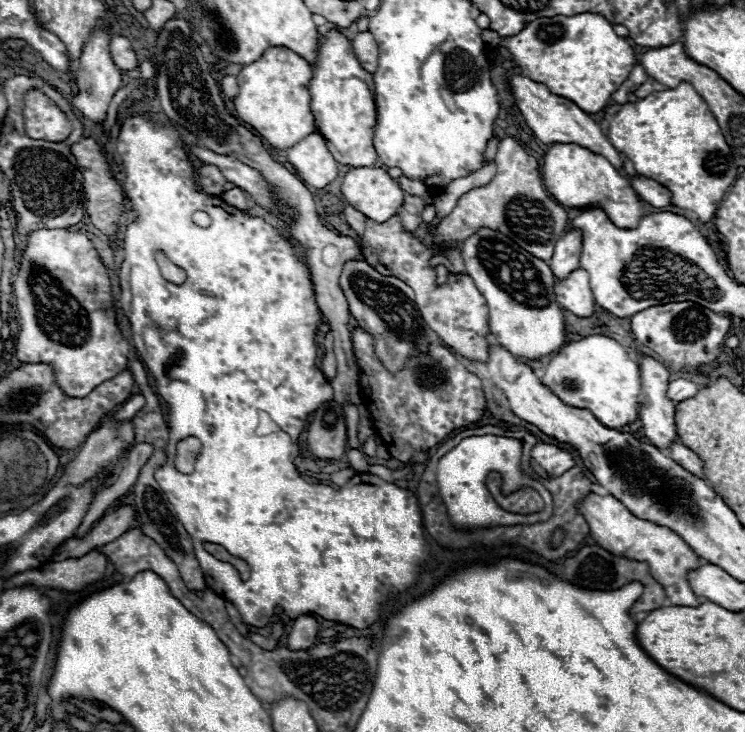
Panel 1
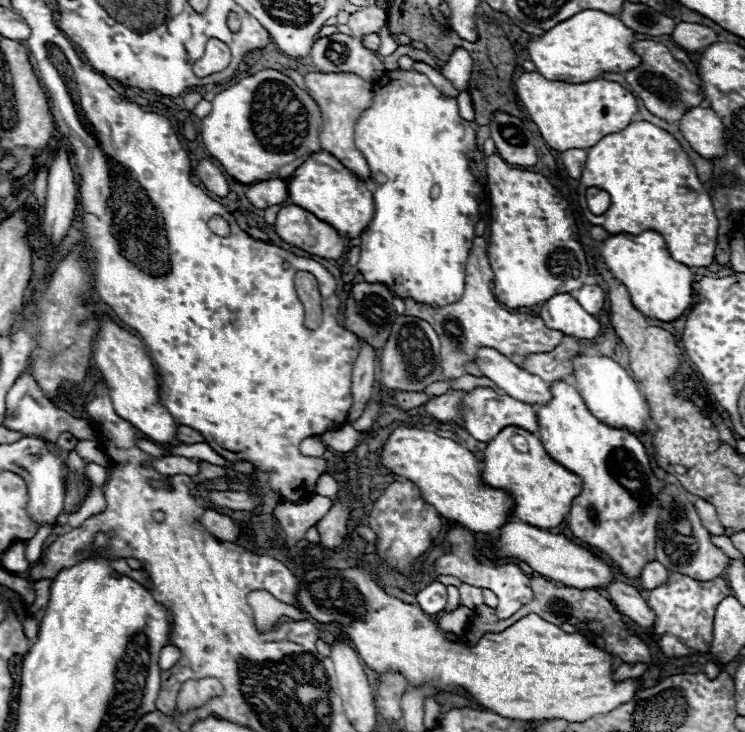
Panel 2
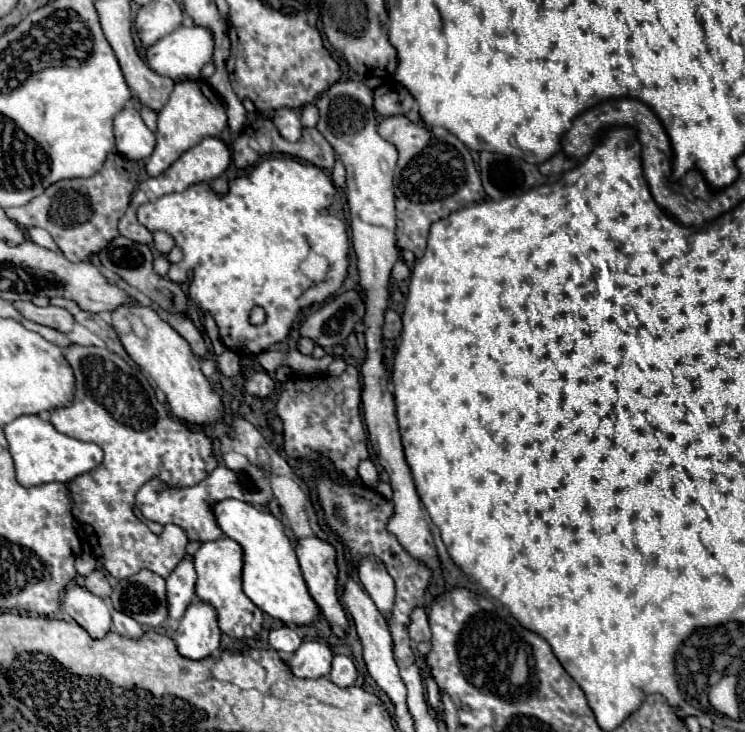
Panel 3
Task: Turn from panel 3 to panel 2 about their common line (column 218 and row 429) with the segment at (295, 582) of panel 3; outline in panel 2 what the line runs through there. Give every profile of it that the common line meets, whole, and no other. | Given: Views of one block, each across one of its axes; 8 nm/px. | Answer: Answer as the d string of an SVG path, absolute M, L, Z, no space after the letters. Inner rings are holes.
M520 426L502 428L496 438L488 442L484 450L482 478L488 486L504 488L506 492L510 492L516 502L512 516L536 528L558 526L570 512L572 500L582 490L582 478L562 464L554 462L544 450L540 438Z

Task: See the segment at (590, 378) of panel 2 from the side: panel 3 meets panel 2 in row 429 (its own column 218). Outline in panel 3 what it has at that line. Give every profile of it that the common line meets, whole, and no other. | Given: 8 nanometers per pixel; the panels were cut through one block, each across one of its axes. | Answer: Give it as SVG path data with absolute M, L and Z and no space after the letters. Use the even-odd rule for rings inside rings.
M196 600L186 608L174 642L184 658L202 660L220 646L220 638L222 632L216 624L216 612L212 612L208 604L200 604L200 600Z

